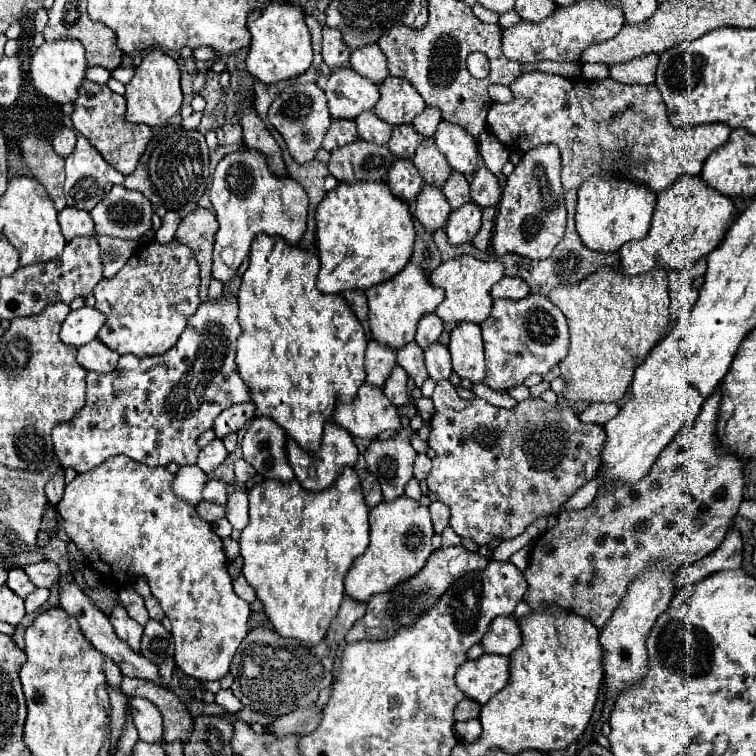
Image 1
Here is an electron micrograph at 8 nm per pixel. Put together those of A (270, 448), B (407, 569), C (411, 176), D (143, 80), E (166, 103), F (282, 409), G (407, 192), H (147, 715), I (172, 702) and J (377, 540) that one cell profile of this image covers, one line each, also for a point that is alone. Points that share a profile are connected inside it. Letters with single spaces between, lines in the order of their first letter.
A
B J
C G
D E
F
H
I

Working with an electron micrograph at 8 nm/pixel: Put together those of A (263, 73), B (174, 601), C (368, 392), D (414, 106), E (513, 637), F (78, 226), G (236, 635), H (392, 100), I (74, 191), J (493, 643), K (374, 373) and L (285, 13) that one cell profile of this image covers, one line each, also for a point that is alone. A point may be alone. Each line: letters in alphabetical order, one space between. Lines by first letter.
A L
B G
C
D H
E J
F
I
K

